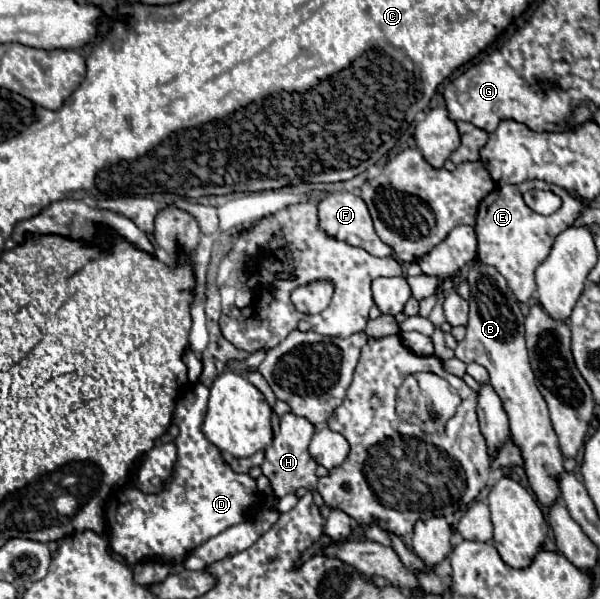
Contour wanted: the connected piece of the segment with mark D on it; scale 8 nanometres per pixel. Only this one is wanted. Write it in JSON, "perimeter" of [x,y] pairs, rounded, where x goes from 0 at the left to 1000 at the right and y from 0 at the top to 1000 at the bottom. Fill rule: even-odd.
{"perimeter":[[[338,639],[308,646],[295,663],[288,683],[288,706],[298,713],[292,733],[295,773],[272,816],[255,826],[208,810],[188,820],[178,836],[175,863],[182,910],[212,933],[215,947],[232,937],[305,940],[315,920],[338,910],[348,896],[365,893],[368,883],[408,870],[428,843],[425,836],[438,836],[425,800],[392,790],[372,770],[365,750],[338,726],[335,713],[345,686],[345,663],[348,649]]]}

